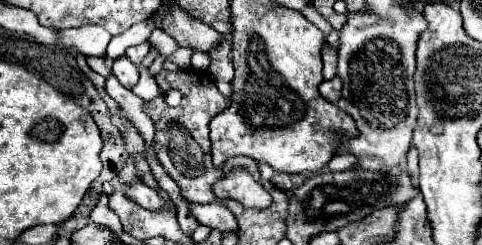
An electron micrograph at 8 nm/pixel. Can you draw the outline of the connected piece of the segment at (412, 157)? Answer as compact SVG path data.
M411 147L407 153L407 170L412 178L419 175L418 151L415 147Z

